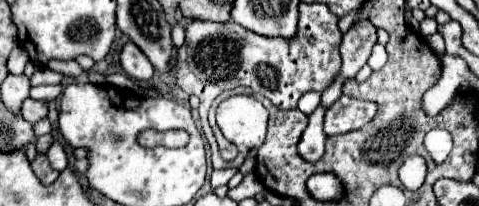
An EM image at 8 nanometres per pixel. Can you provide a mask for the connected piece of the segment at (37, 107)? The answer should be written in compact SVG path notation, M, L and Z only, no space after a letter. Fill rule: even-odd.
M27 98L27 100L23 102L21 112L23 112L23 118L25 118L27 122L33 122L33 124L35 124L35 122L39 122L41 118L47 116L47 102Z

